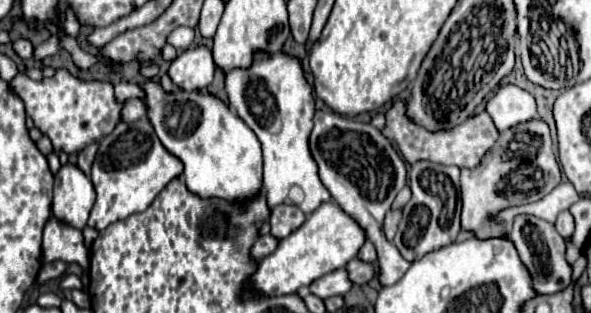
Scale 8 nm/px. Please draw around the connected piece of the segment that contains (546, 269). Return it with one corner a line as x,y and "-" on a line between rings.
517,216
513,220
509,238
515,242
515,248
523,264
531,272
537,294
555,294
571,284
571,266
565,260
565,240
557,234
553,224
541,218
533,218
533,216

